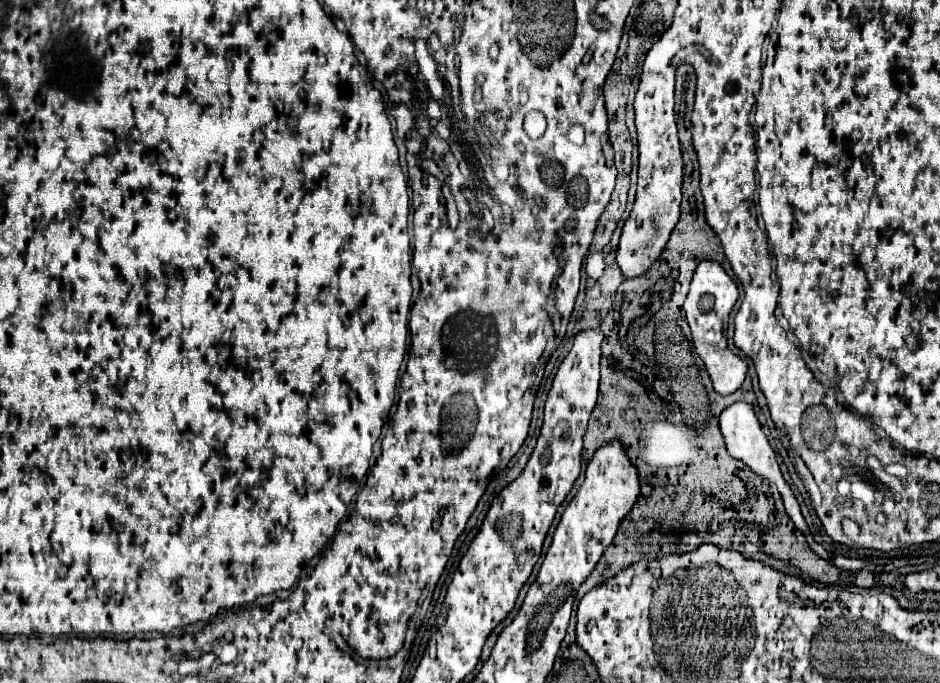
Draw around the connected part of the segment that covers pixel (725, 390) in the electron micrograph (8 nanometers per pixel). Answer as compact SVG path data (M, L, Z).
M701 261L697 265L683 309L687 313L687 323L691 327L695 351L703 359L707 373L713 381L713 389L719 395L735 393L743 385L747 375L747 363L729 349L727 337L725 337L727 319L737 299L739 299L739 289L735 281L725 273L725 269L717 261Z

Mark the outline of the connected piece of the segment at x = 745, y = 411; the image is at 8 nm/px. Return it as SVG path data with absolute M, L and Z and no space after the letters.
M737 401L737 403L733 403L731 407L727 407L727 409L721 413L721 417L719 417L719 429L721 429L721 433L723 433L723 439L725 439L725 445L727 445L729 455L731 455L733 459L743 461L751 471L757 471L757 475L767 477L769 481L773 481L773 483L777 485L777 489L779 489L779 493L781 493L781 499L783 499L783 503L785 503L785 511L787 511L787 515L791 517L791 521L795 523L795 527L807 537L809 547L811 547L815 553L819 553L823 559L831 559L831 555L829 555L819 543L813 541L813 535L809 533L809 527L807 527L807 523L805 523L805 519L803 519L803 515L801 515L799 503L797 503L793 491L789 489L789 485L785 483L785 479L783 479L783 475L781 475L781 471L779 471L775 451L771 449L767 437L763 435L761 423L757 421L757 417L755 417L751 405L747 405L745 401Z

